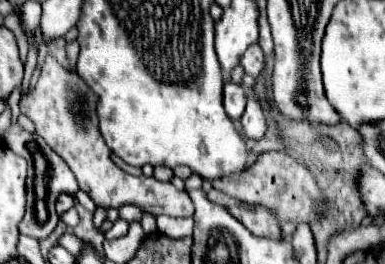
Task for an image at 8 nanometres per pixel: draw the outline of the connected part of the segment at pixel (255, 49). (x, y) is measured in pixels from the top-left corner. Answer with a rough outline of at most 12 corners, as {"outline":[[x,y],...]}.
{"outline":[[257,43],[247,49],[241,67],[247,75],[259,77],[263,51]]}

